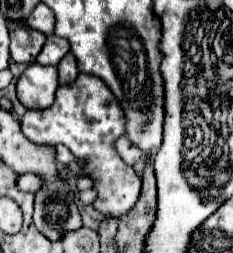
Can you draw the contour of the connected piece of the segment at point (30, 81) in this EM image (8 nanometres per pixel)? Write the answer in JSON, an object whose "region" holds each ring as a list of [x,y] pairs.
{"region":[[[33,62],[17,80],[17,98],[31,110],[43,110],[53,104],[57,86],[57,68]]]}

